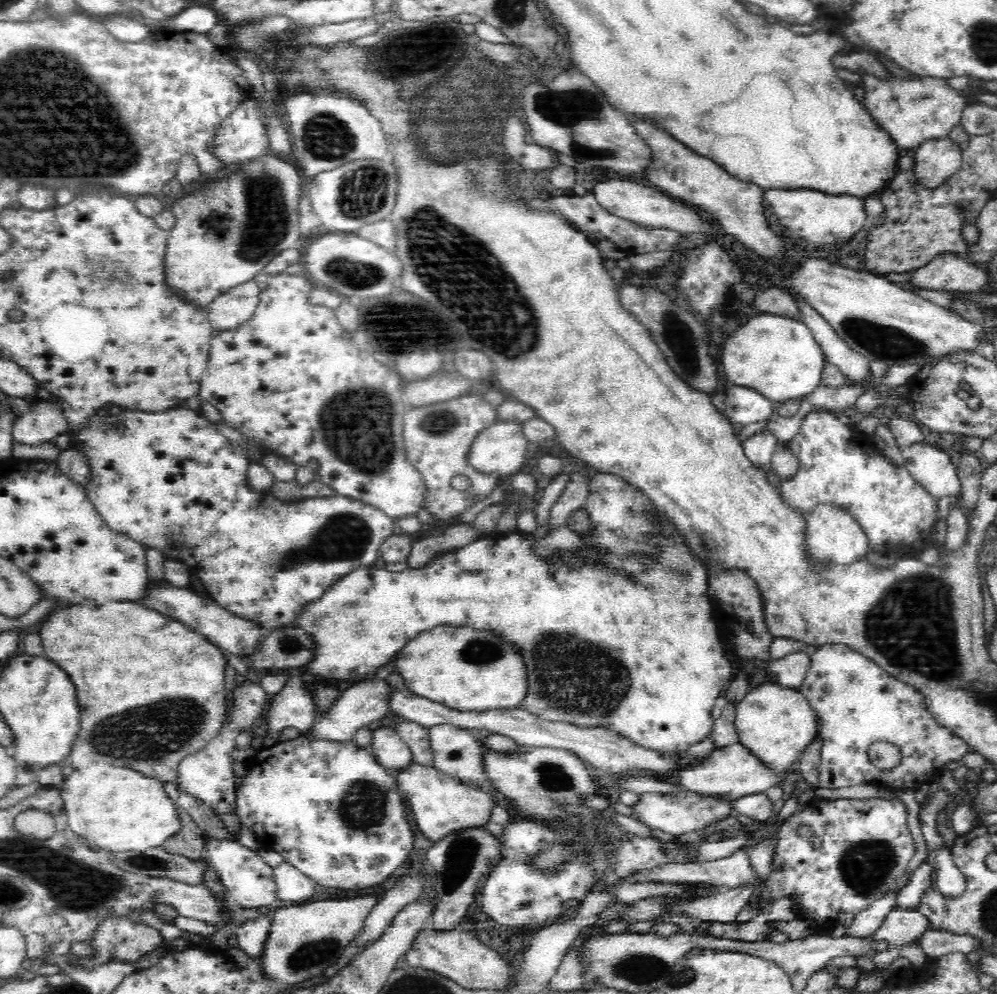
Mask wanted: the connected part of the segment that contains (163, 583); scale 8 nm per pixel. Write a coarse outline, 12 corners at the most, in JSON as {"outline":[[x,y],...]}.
{"outline":[[152,580],[138,603],[242,657],[265,638],[190,586]]}

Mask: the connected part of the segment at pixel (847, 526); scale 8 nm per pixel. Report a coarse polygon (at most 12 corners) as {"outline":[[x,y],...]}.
{"outline":[[819,503],[806,515],[815,562],[854,563],[870,551],[845,507]]}

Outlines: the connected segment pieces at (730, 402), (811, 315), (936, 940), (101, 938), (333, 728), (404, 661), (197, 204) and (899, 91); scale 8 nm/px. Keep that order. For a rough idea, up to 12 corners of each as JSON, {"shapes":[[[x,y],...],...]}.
{"shapes":[[[728,385],[724,415],[732,423],[757,424],[781,401],[754,389]],[[793,296],[827,362],[850,382],[871,380],[870,359],[847,348],[830,325]],[[926,930],[917,944],[929,959],[981,948],[978,939]],[[128,917],[104,918],[92,938],[96,956],[136,962],[162,944],[158,930]],[[385,679],[348,685],[302,738],[353,740],[390,712]],[[440,625],[393,671],[454,710],[513,709],[529,688],[516,643]],[[280,156],[176,200],[166,283],[206,307],[300,243]],[[942,78],[864,82],[898,148],[946,137],[966,98]]]}

